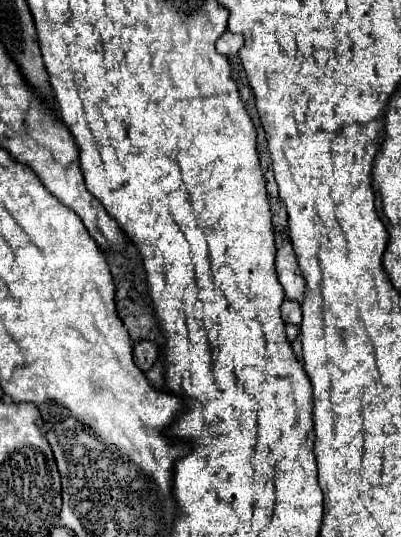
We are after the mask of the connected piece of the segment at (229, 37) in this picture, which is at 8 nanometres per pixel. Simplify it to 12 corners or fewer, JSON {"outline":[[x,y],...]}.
{"outline":[[226,30],[216,42],[216,50],[234,56],[244,44],[242,34]]}

